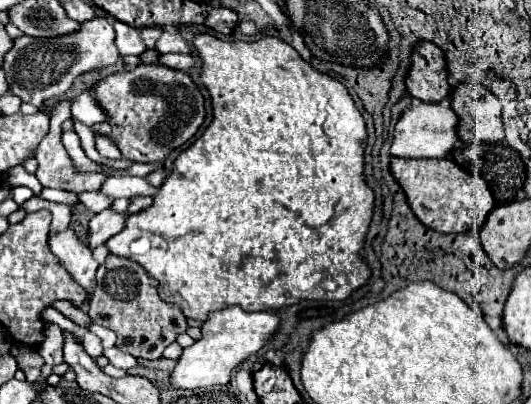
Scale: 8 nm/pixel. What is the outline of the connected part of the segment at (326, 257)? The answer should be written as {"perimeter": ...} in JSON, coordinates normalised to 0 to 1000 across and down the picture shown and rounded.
{"perimeter":[[[369,84],[362,94],[362,114],[369,119],[380,149],[377,198],[392,218],[392,233],[399,243],[403,292],[395,312],[380,327],[380,337],[335,381],[335,391],[324,406],[324,426],[298,465],[286,510],[264,520],[260,530],[241,530],[234,569],[200,599],[203,624],[226,639],[245,639],[249,649],[260,649],[267,663],[275,663],[275,673],[299,698],[301,738],[339,757],[343,777],[377,797],[384,797],[395,772],[429,757],[456,757],[463,772],[482,772],[524,767],[531,757],[557,752],[561,743],[648,743],[652,733],[659,733],[663,718],[678,713],[697,683],[697,668],[682,649],[674,624],[685,604],[704,515],[704,475],[689,460],[682,436],[689,312],[682,282],[667,262],[667,248],[633,193],[588,168],[584,153],[569,149],[565,134],[524,89],[493,89],[482,104],[460,104],[418,99],[399,84]]]}

